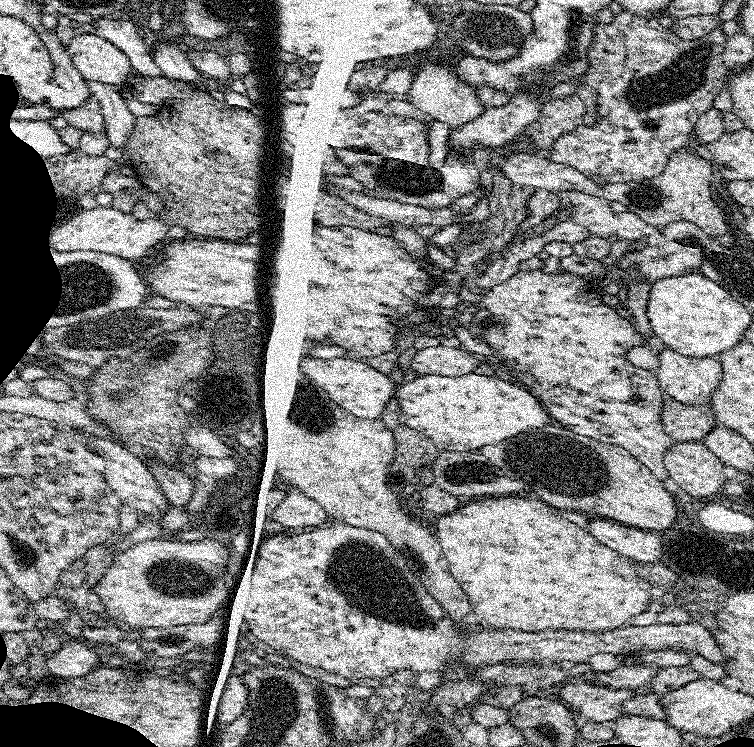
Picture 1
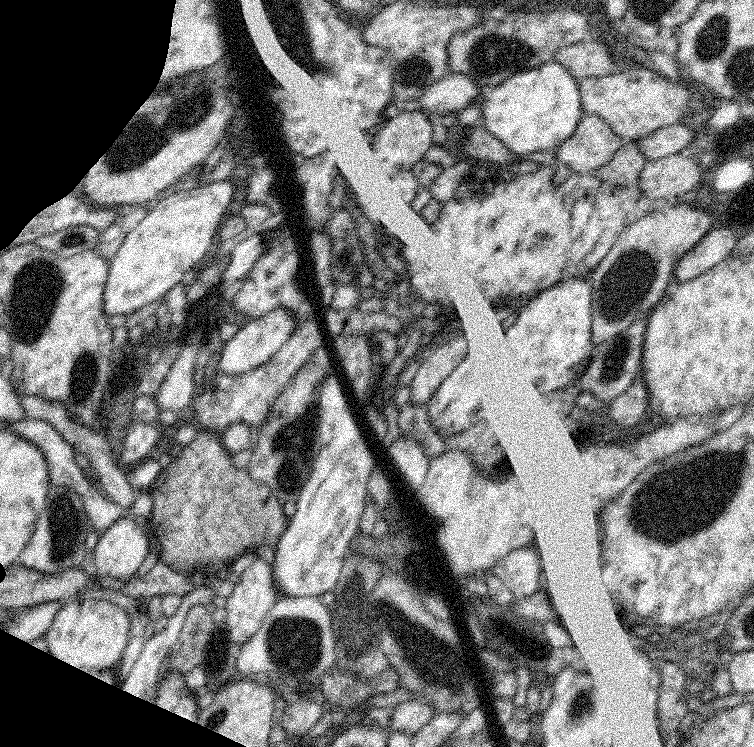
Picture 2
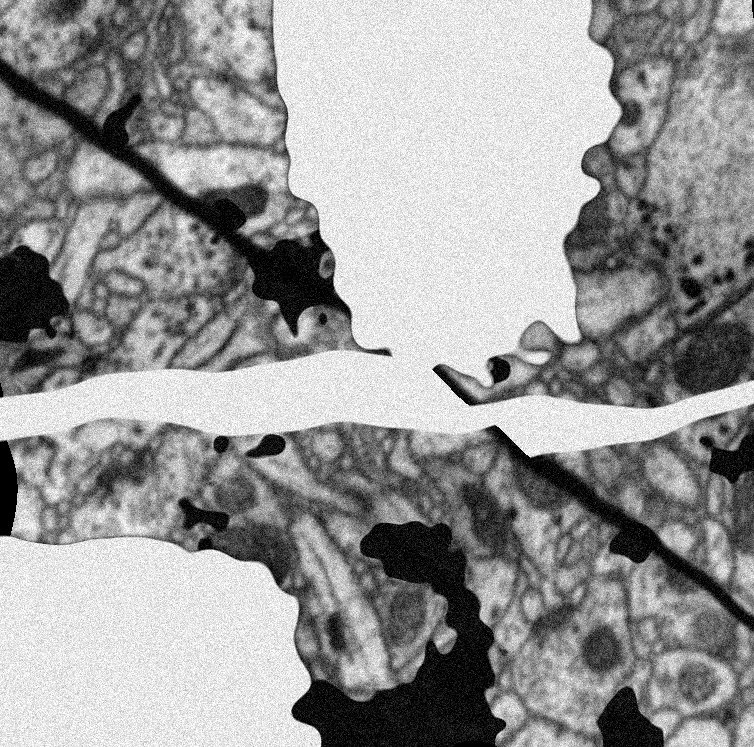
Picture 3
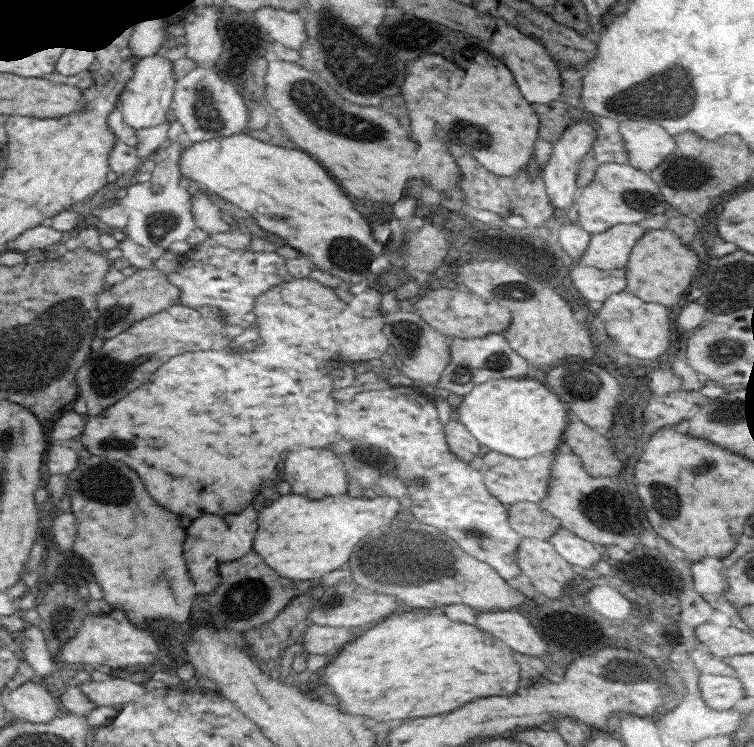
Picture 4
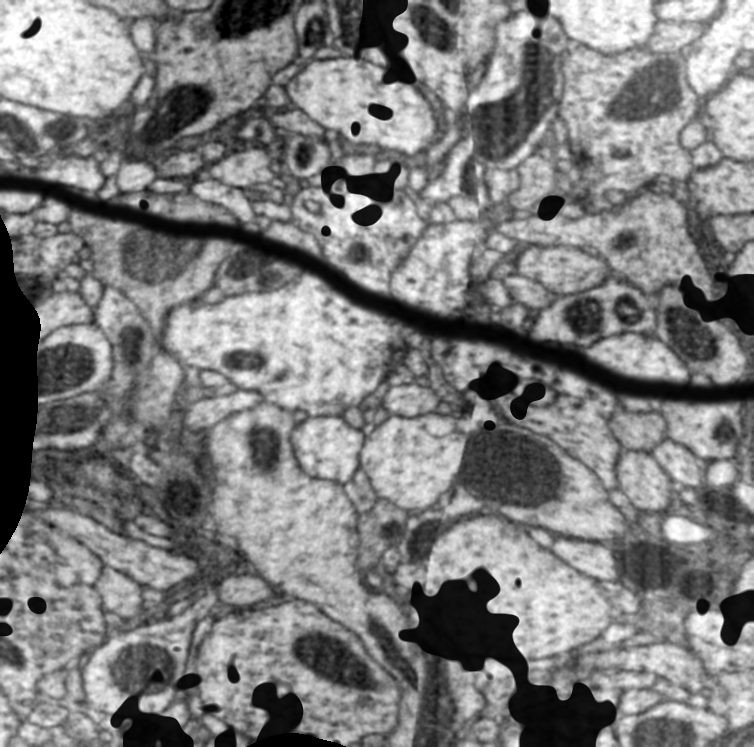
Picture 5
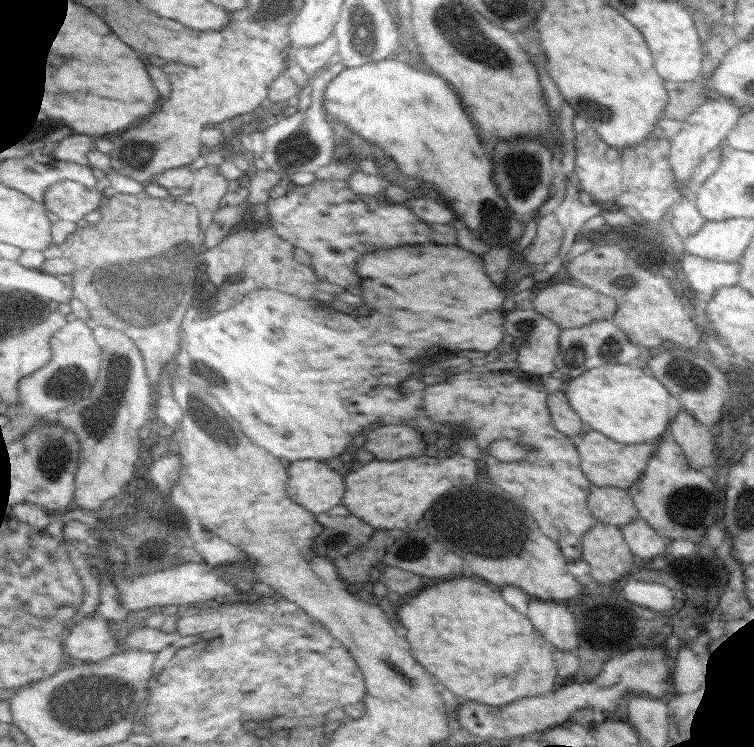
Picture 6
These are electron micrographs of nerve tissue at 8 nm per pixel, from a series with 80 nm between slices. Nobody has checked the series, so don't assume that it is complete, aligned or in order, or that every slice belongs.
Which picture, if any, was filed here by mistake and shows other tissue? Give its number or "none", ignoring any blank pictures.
3

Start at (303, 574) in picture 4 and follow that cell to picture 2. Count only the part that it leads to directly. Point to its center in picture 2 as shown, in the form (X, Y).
(545, 346)

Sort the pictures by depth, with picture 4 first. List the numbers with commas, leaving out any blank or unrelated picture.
4, 6, 5, 1, 2

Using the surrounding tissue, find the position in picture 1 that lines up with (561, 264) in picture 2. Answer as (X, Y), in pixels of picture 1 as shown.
(555, 389)

